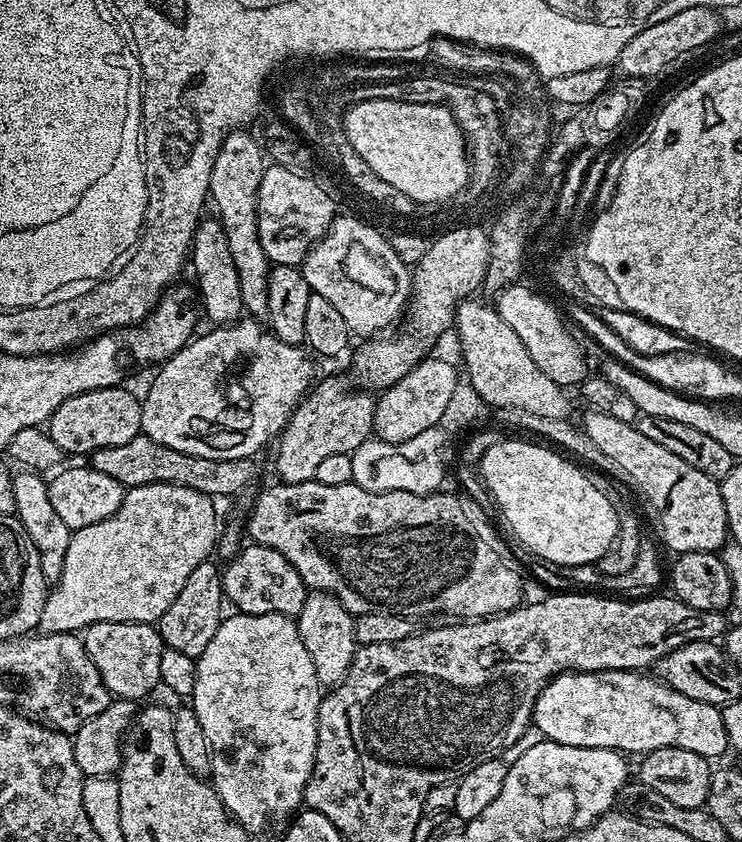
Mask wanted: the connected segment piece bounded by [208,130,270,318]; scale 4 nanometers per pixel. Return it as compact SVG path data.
M248 130L229 132L225 135L224 141L220 143L220 149L214 158L208 187L211 203L216 203L215 215L226 232L226 239L234 258L234 266L237 267L241 302L244 303L243 311L252 318L264 318L268 315L266 290L268 289L270 262L262 250L256 226L256 199L265 167L265 149L248 133Z

